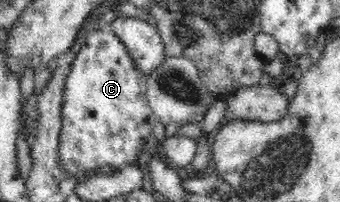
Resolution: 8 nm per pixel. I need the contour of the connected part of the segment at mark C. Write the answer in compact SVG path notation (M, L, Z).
M101 28L87 33L63 86L62 129L58 145L62 170L76 178L79 184L97 176L98 169L103 167L135 165L158 117L146 98L147 76L131 60L116 32Z

